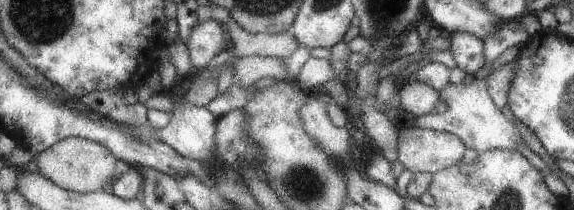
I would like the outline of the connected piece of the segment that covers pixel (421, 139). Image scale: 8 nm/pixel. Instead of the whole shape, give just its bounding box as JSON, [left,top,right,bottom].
[395,126,466,174]

